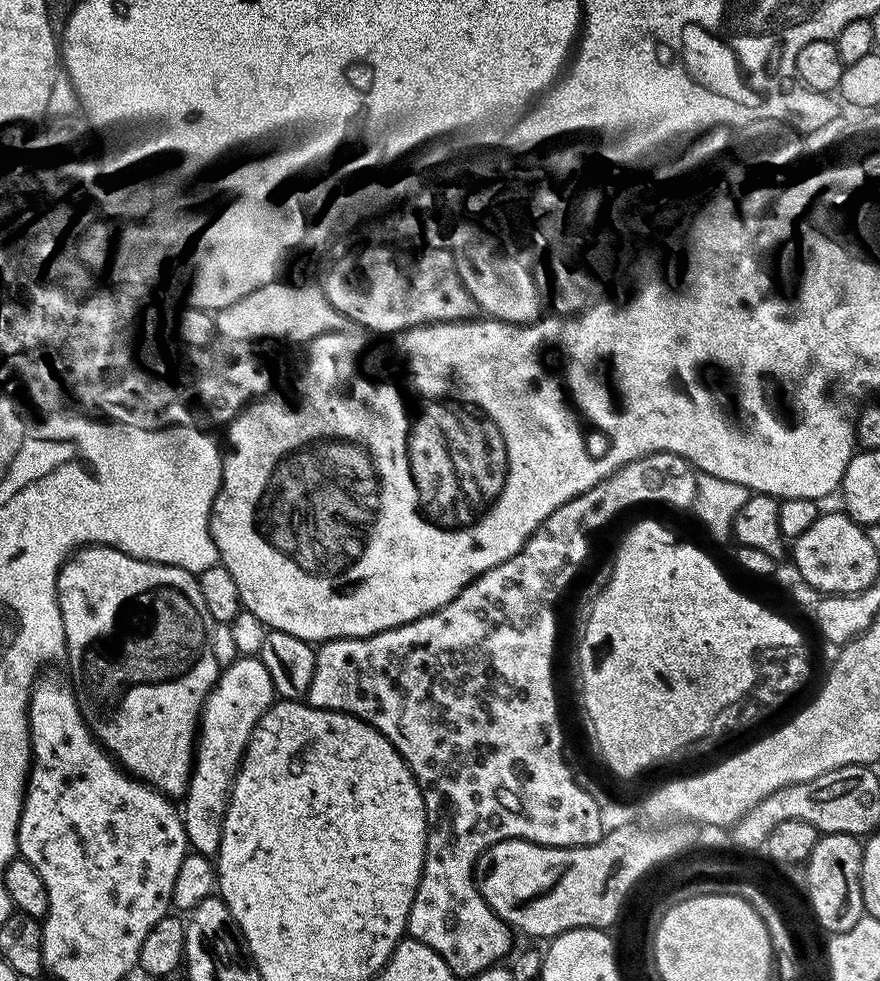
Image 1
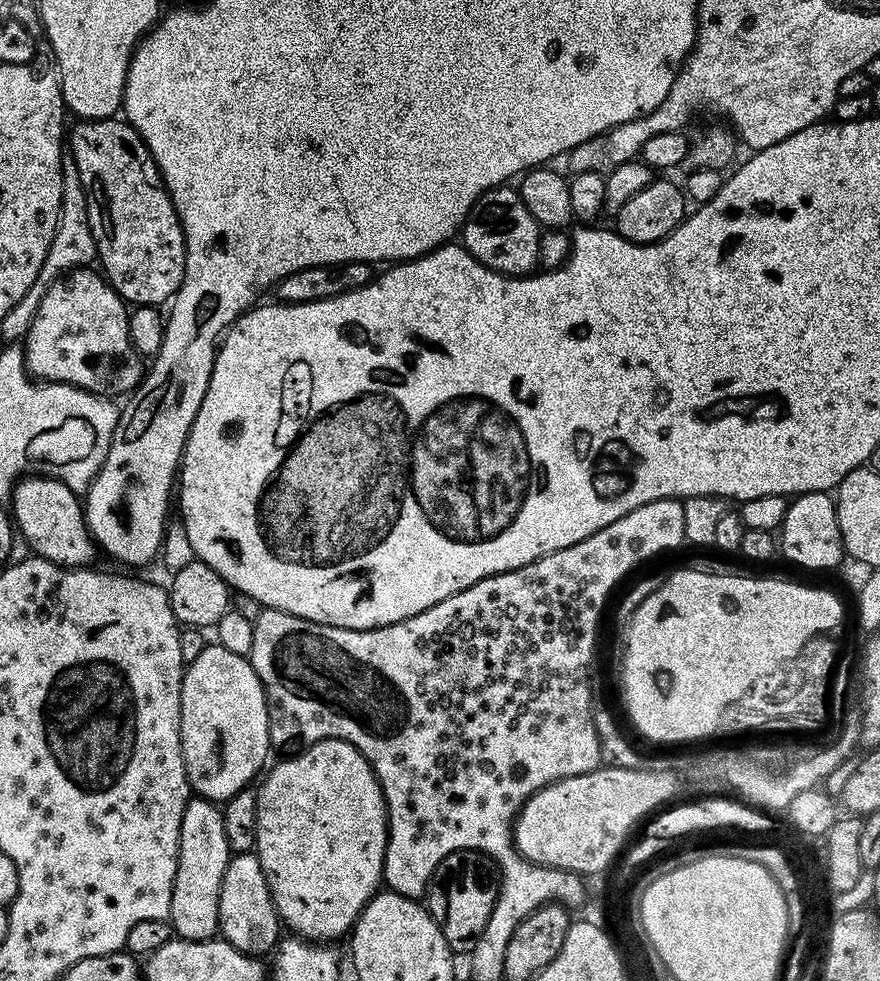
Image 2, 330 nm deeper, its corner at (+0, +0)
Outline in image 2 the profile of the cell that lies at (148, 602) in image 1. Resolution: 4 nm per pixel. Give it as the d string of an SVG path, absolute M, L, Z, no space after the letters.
M29 474L17 480L12 490L10 516L14 521L15 531L24 535L21 536L23 543L44 560L79 568L91 565L92 559L98 556L98 545L84 520L81 497L61 480L43 474Z

